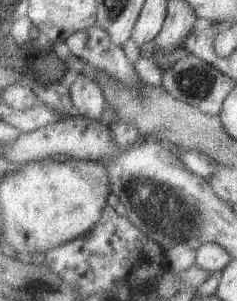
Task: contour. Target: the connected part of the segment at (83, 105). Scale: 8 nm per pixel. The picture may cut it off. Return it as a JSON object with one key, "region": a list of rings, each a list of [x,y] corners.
{"region":[[[80,71],[76,80],[71,83],[70,91],[79,115],[103,121],[109,105],[101,85],[91,73]]]}

